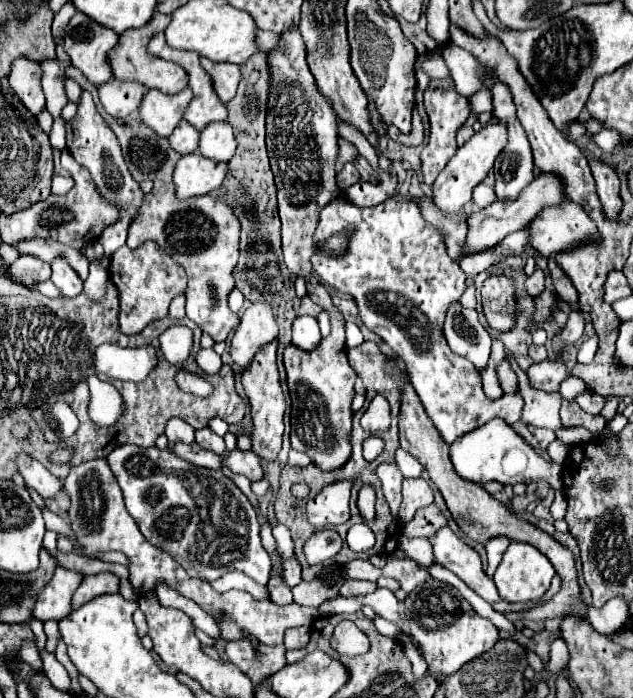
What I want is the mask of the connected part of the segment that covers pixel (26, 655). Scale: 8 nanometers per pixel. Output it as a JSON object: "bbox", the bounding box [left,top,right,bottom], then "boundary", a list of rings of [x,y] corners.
{"bbox":[20,642,42,669],"boundary":[[[25,642],[20,650],[20,656],[23,661],[31,665],[34,669],[42,669],[41,657],[34,643]]]}

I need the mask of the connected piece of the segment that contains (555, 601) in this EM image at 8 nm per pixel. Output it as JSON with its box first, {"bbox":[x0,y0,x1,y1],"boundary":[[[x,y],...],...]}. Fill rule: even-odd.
{"bbox":[399,383,587,623],"boundary":[[[405,383],[403,387],[403,403],[401,403],[401,415],[399,415],[399,441],[401,441],[401,449],[405,449],[409,455],[413,455],[431,475],[433,483],[437,485],[437,489],[441,491],[441,495],[445,497],[445,503],[455,519],[455,523],[459,525],[459,529],[473,541],[485,545],[489,539],[493,537],[507,537],[509,541],[519,541],[519,543],[529,543],[533,547],[537,547],[555,567],[557,575],[561,577],[561,589],[559,593],[555,593],[547,603],[538,607],[529,609],[525,613],[506,612],[503,615],[512,623],[518,620],[526,619],[527,621],[547,621],[547,619],[561,619],[561,617],[587,617],[587,603],[581,597],[581,587],[579,587],[579,573],[575,569],[575,557],[573,553],[559,543],[557,539],[553,539],[549,533],[541,531],[539,527],[531,525],[529,521],[517,517],[513,511],[509,511],[509,507],[501,501],[497,501],[493,495],[489,495],[481,485],[473,483],[473,481],[465,481],[463,477],[457,477],[453,463],[449,461],[449,445],[445,445],[445,441],[441,441],[437,429],[433,429],[425,407],[421,405],[421,399],[417,397],[415,389]]]}

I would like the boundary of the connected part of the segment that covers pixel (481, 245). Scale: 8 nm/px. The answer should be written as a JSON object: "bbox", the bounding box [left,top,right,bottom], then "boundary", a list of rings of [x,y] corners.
{"bbox":[463,173,563,255],"boundary":[[[541,173],[541,177],[537,177],[535,181],[531,181],[521,197],[513,199],[513,201],[495,201],[491,203],[487,209],[481,209],[477,213],[471,213],[467,217],[467,237],[465,237],[465,247],[463,247],[463,255],[473,255],[473,253],[481,253],[485,249],[495,247],[501,239],[505,239],[509,233],[523,229],[527,223],[531,223],[537,213],[541,213],[541,209],[549,207],[549,205],[559,205],[563,199],[563,185],[557,177]]]}

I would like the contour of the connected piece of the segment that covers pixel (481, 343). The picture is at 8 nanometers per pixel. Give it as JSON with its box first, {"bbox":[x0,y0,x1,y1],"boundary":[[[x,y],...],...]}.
{"bbox":[445,303,491,371],"boundary":[[[459,303],[449,307],[445,319],[445,339],[453,353],[471,361],[479,371],[487,365],[491,337],[479,323],[475,309],[463,309]]]}

